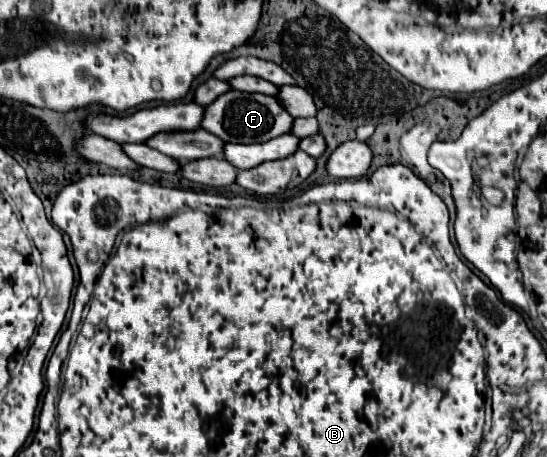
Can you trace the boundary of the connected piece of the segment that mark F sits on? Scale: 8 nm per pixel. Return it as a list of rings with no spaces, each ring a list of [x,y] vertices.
[[[230,90],[228,94],[222,94],[216,102],[212,102],[202,120],[202,128],[216,134],[224,142],[234,142],[234,144],[254,144],[254,142],[268,142],[276,136],[290,134],[294,126],[294,118],[286,112],[286,108],[276,102],[274,96],[266,94],[248,94],[248,92],[238,92]]]

